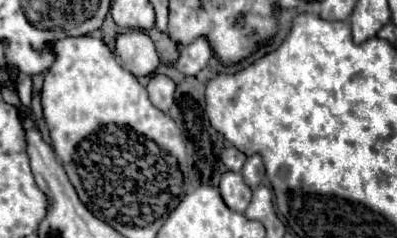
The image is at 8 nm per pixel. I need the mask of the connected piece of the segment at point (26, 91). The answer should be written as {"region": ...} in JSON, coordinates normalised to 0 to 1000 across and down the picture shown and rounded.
{"region":[[[63,315],[48,345],[45,357],[45,399],[50,412],[50,429],[63,450],[78,445],[81,420],[81,391],[83,391],[83,340],[81,324],[73,315]]]}

